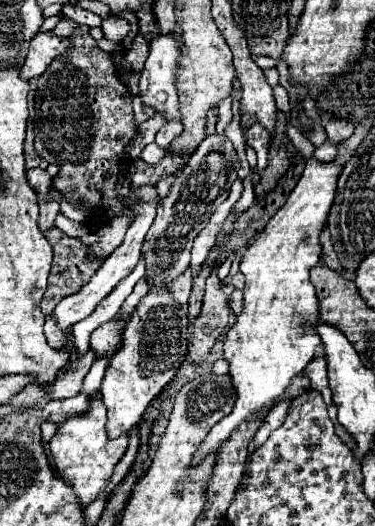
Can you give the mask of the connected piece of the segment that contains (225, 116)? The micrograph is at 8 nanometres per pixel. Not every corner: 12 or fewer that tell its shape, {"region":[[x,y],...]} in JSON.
{"region":[[230,101],[218,105],[218,125],[216,133],[224,135],[224,129],[232,121]]}

